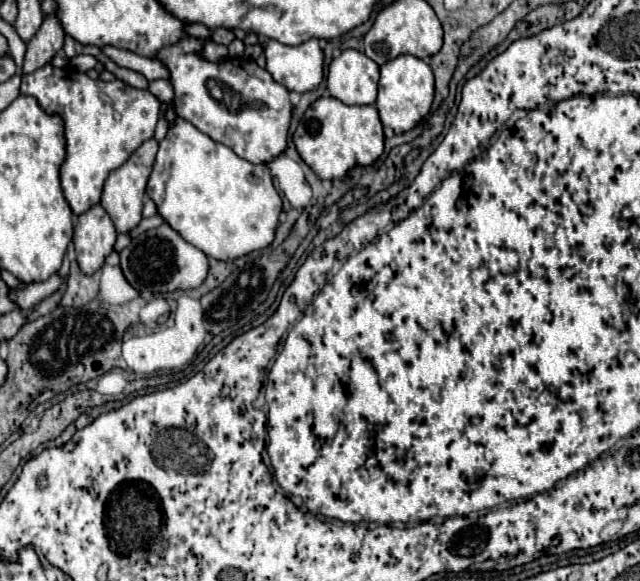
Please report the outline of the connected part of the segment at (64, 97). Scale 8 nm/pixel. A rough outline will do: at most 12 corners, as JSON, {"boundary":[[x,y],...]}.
{"boundary":[[73,66],[21,94],[65,122],[61,188],[75,214],[153,138],[159,100]]}

